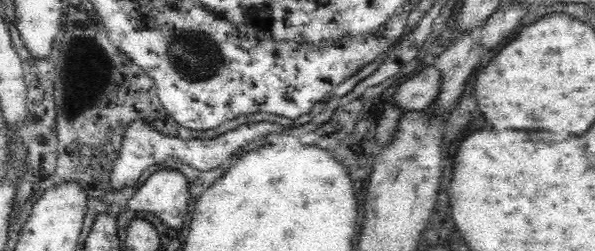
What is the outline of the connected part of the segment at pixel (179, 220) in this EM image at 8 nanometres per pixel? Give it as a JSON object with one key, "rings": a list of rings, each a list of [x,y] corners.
{"rings":[[[165,168],[154,171],[129,199],[131,211],[151,211],[161,221],[181,231],[189,218],[189,182],[181,171]]]}

